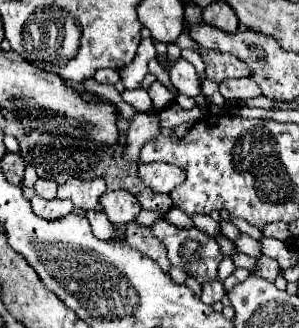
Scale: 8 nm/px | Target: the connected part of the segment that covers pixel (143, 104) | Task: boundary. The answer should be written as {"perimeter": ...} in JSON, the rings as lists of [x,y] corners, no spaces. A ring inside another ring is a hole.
{"perimeter":[[[136,88],[136,90],[124,90],[124,92],[122,92],[122,98],[124,98],[130,106],[134,106],[136,110],[142,110],[142,112],[152,110],[150,96],[148,96],[148,92],[142,90],[142,88]]]}

